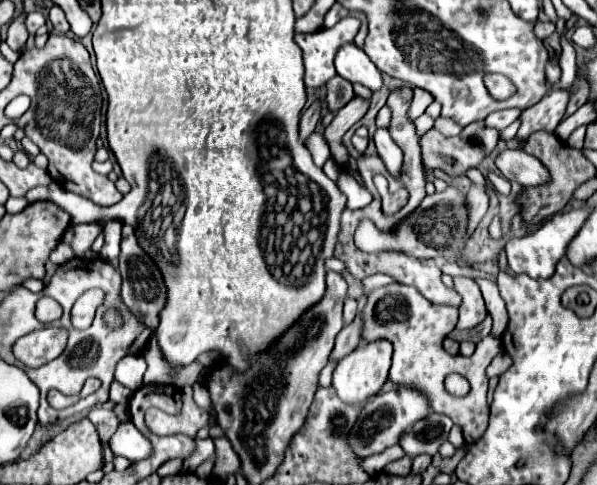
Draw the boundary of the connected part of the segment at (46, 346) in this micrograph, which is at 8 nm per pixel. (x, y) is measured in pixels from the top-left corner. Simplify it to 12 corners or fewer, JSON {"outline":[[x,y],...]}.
{"outline":[[56,326],[28,334],[28,352],[16,360],[44,366],[66,348],[66,330]]}

